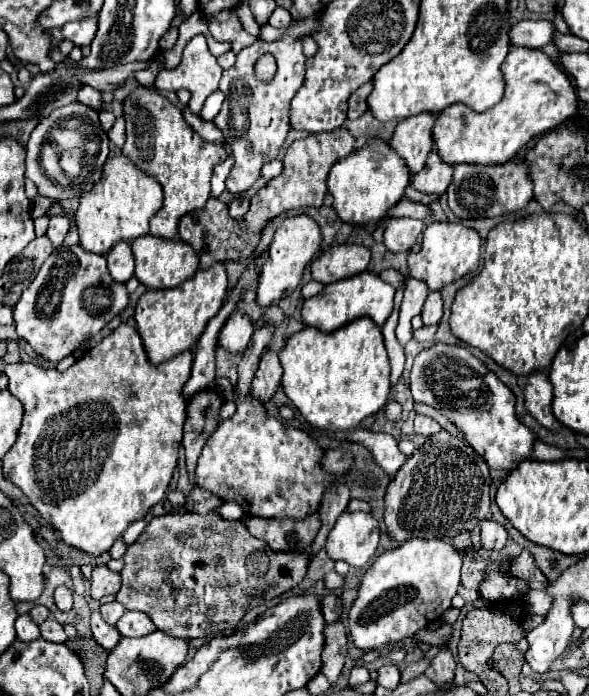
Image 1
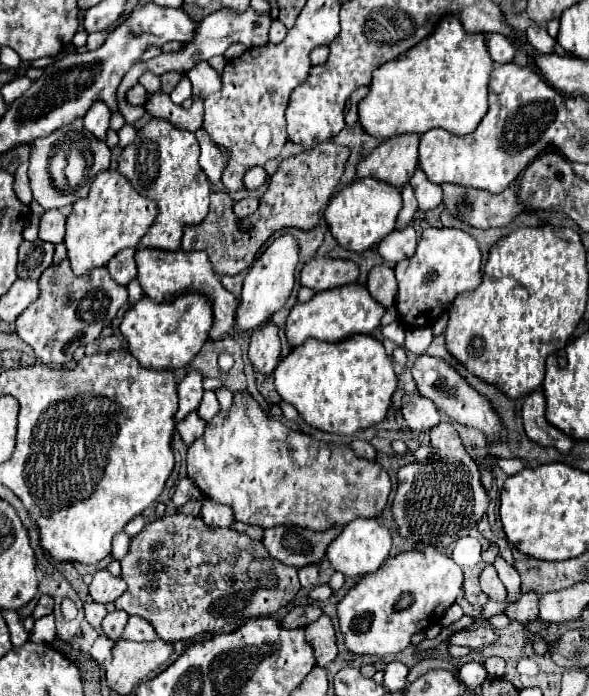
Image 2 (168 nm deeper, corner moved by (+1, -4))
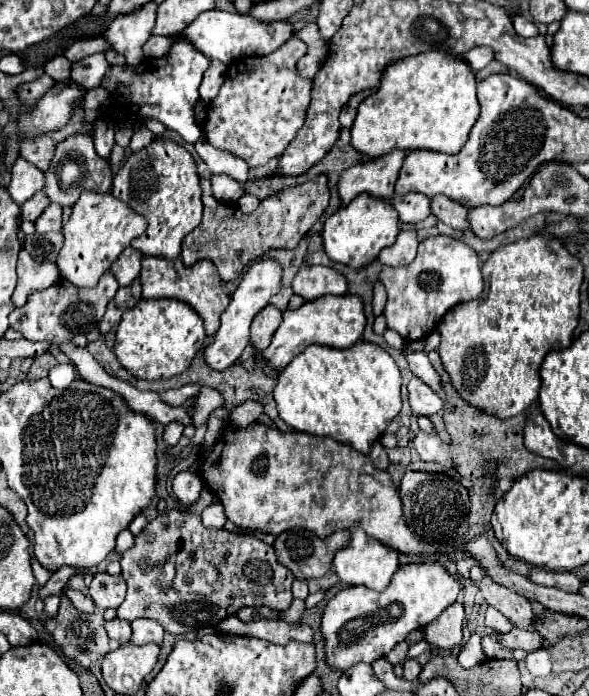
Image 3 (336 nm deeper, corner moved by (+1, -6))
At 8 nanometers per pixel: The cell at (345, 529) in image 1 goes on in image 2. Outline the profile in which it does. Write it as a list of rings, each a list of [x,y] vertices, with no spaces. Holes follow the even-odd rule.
[[[355,518],[343,528],[343,532],[337,536],[337,540],[333,540],[333,544],[329,546],[327,560],[345,578],[365,576],[365,574],[377,572],[385,564],[385,560],[389,558],[389,550],[391,550],[391,532],[379,520]]]

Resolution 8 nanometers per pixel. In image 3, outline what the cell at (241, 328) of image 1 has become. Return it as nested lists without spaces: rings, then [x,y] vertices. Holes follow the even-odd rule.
[[[143,256],[141,286],[143,286],[143,298],[175,298],[193,306],[205,322],[207,336],[213,336],[219,330],[219,318],[223,310],[229,306],[229,296],[225,294],[221,278],[211,260],[199,260],[195,262],[195,266],[185,266],[181,258],[167,260],[167,258]]]

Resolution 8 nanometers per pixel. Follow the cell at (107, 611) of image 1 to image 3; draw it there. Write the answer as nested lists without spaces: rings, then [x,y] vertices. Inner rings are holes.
[[[115,618],[115,620],[109,620],[105,624],[105,630],[107,630],[109,638],[115,640],[117,644],[127,644],[129,642],[129,636],[131,636],[129,622],[123,622],[121,618]]]

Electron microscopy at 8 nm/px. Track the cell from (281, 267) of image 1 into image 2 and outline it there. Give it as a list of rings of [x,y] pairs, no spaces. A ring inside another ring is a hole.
[[[285,234],[275,238],[269,248],[263,252],[263,256],[251,266],[243,280],[243,290],[241,290],[241,302],[235,314],[235,332],[247,332],[257,328],[259,324],[267,322],[289,298],[293,284],[295,284],[295,266],[299,260],[299,244],[295,242],[293,236]]]

